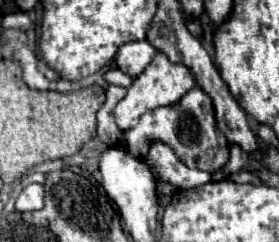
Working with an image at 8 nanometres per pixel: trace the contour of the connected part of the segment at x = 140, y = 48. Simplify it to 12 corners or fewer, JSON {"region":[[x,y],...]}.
{"region":[[127,42],[119,48],[117,68],[139,76],[157,50],[147,42]]}

